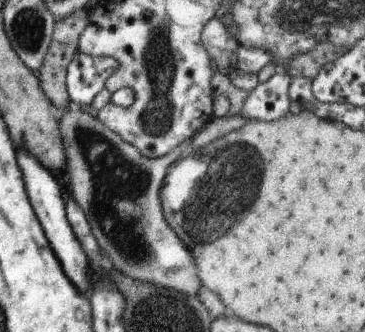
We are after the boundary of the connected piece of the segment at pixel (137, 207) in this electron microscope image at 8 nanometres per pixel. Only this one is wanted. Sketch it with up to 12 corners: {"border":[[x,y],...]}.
{"border":[[91,114],[59,128],[68,192],[117,274],[197,296],[149,159]]}

